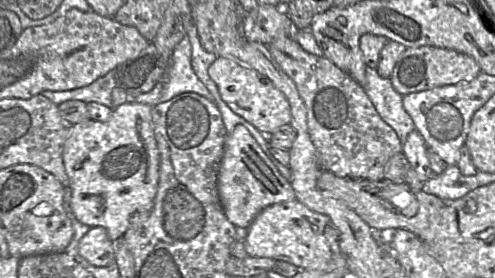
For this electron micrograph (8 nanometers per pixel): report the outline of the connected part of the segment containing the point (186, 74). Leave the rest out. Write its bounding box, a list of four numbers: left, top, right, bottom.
[158,36,212,103]

